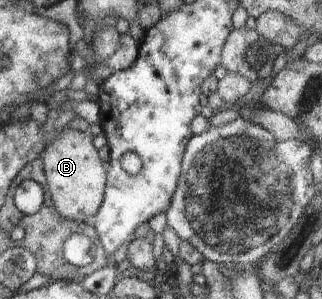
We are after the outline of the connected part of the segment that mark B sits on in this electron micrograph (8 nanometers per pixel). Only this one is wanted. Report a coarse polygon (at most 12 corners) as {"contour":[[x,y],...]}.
{"contour":[[88,132],[47,143],[43,170],[57,212],[90,221],[106,171]]}

